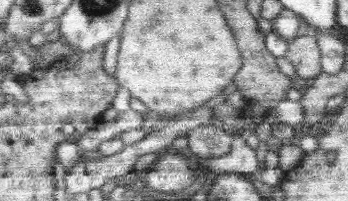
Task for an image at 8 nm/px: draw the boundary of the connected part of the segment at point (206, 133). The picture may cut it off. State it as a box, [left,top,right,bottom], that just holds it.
[186,123,233,159]

